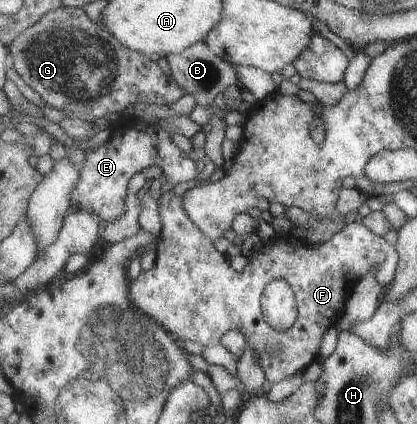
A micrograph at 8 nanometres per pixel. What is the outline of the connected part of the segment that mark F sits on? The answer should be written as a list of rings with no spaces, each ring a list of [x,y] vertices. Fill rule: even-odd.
[[[164,190],[159,203],[159,212],[163,220],[163,232],[154,245],[158,252],[157,264],[151,270],[143,271],[135,281],[130,282],[131,300],[135,306],[141,308],[145,314],[159,320],[164,328],[174,335],[178,340],[197,341],[207,346],[219,344],[225,332],[229,330],[240,330],[245,336],[245,342],[255,348],[255,358],[263,366],[266,377],[271,383],[281,382],[293,374],[304,372],[305,368],[315,361],[323,336],[329,328],[333,328],[344,315],[349,294],[356,284],[355,280],[349,278],[353,274],[359,281],[370,272],[377,278],[377,282],[387,288],[393,284],[399,268],[400,254],[384,236],[375,234],[365,226],[365,223],[350,223],[345,225],[341,232],[337,232],[331,240],[321,242],[317,246],[307,246],[299,238],[290,235],[275,237],[262,244],[249,256],[249,264],[242,271],[236,271],[228,261],[229,256],[224,255],[215,248],[214,240],[189,216],[183,204],[183,195],[175,194],[173,191]],[[273,280],[287,280],[297,290],[297,302],[299,303],[299,314],[295,324],[289,330],[281,332],[275,330],[265,318],[261,296],[263,290]]]

